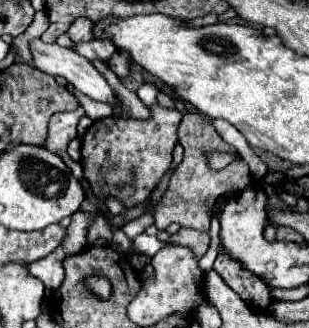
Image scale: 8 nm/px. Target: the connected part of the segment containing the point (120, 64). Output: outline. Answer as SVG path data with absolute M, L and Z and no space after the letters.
M118 50L118 52L114 52L114 54L112 54L112 60L110 60L108 64L110 64L110 68L118 74L118 78L124 78L124 76L128 76L128 72L130 72L132 58L130 58L130 54L128 54L128 52Z

